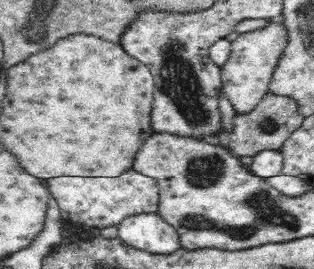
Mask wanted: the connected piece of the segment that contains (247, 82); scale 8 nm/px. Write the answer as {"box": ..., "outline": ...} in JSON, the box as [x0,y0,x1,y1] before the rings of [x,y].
{"box":[220,19,288,114],"outline":[[[282,19],[270,20],[261,29],[239,35],[231,42],[228,60],[220,66],[223,92],[231,102],[236,114],[248,114],[269,93],[278,60],[288,44],[288,29]]]}

